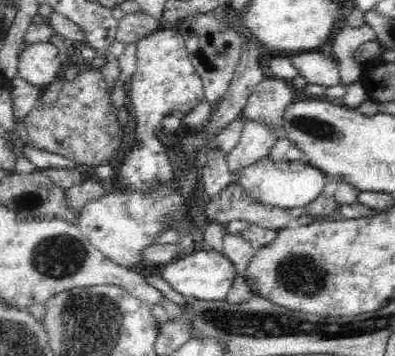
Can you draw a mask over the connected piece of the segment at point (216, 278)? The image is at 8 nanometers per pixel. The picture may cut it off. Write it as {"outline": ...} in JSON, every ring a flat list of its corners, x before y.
{"outline":[[212,248,199,250,199,252,192,251,171,263,161,265,160,273,163,280,167,281,173,290,179,292,179,295,203,301,226,301,237,277,233,262,222,252,217,252]]}

